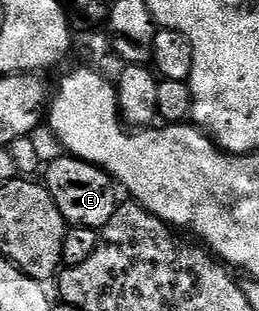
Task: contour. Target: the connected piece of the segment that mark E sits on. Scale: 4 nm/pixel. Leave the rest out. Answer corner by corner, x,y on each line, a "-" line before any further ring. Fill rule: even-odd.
72,156
50,162
44,170
43,185
69,226
86,226
100,231
107,220
115,216
119,205
119,187
107,171

